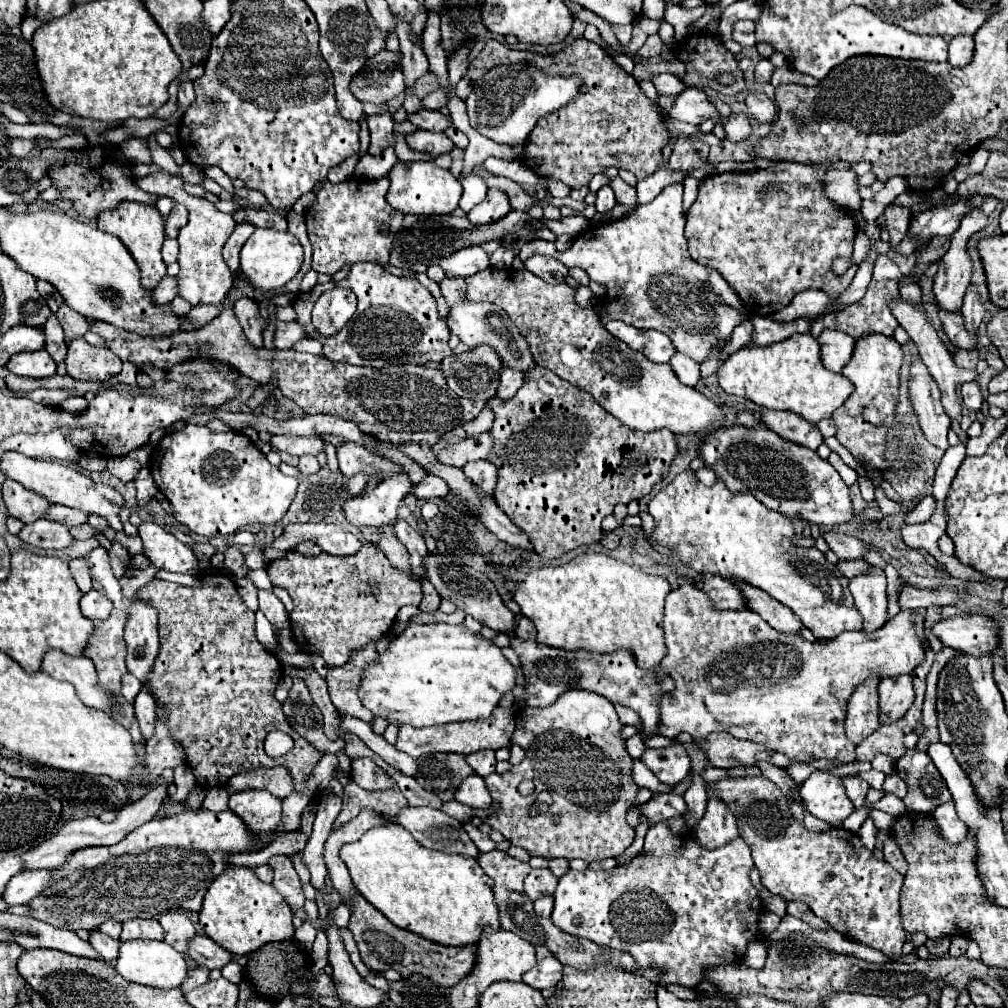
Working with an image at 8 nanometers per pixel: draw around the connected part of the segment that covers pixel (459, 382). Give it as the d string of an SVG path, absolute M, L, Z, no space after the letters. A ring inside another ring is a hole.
M479 345L461 355L451 355L441 363L449 389L467 399L491 399L499 387L503 363L491 345Z

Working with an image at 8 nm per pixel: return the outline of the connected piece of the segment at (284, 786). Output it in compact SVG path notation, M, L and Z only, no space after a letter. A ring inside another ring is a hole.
M259 767L245 773L237 773L229 779L227 791L243 791L243 789L267 789L279 799L285 799L293 791L291 773L285 767Z

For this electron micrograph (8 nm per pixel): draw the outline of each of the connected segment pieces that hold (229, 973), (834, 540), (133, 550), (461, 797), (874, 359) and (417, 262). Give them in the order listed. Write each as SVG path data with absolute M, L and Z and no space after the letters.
M233 961L227 963L227 965L221 969L221 973L223 973L225 979L229 979L231 983L237 983L237 985L245 979L245 975L243 975L243 967L241 967L239 963L233 963Z
M833 531L825 533L823 537L825 537L825 541L829 543L829 549L835 551L839 559L853 561L853 559L863 559L863 557L869 553L867 543L859 541L857 537L841 535L841 533L833 533Z
M110 528L110 536L109 529L107 529L105 536L111 541L118 541L124 548L127 549L131 556L136 555L138 553L143 554L143 543L139 536L131 537L127 536L123 531L114 532Z
M471 775L459 785L455 793L455 801L469 805L473 809L487 809L491 805L491 795L485 787L485 781L479 775Z
M867 335L867 337L861 337L855 341L855 351L853 351L853 357L851 361L843 367L841 375L847 377L853 385L855 385L855 391L849 395L849 399L843 403L843 407L839 407L835 413L833 413L833 421L837 425L837 441L847 447L851 451L851 455L855 457L855 461L861 465L861 467L873 467L877 471L889 471L891 469L891 461L885 457L887 449L889 449L889 439L893 439L897 445L899 445L899 437L891 435L893 429L899 429L903 431L903 427L897 427L897 421L899 421L899 415L897 415L897 403L899 403L899 371L903 367L903 349L901 345L891 339L891 337L881 337L881 335Z
M509 211L501 221L489 223L489 225L473 225L467 217L457 215L433 215L433 217L421 217L421 215L405 215L403 229L395 235L393 247L391 247L391 265L411 269L415 273L425 273L427 267L437 265L443 257L451 255L453 251L481 245L485 241L499 241L503 243L507 235L513 235L517 239L545 239L555 241L555 233L545 227L543 221L533 219L525 211Z

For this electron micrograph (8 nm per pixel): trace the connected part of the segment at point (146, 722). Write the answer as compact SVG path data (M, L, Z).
M141 689L135 699L135 717L139 721L139 727L141 727L141 733L145 739L149 739L153 735L155 709L157 709L157 703L155 703L153 695L147 689Z

